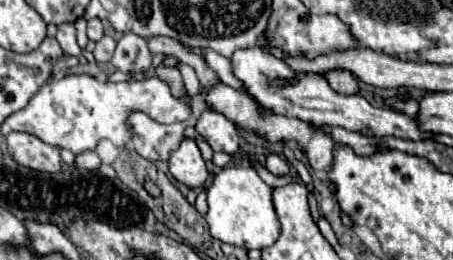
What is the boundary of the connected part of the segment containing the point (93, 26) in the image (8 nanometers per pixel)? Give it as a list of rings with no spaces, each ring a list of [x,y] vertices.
[[[92,18],[88,20],[88,38],[90,40],[100,40],[104,36],[104,28],[102,28],[102,22],[98,18]]]

